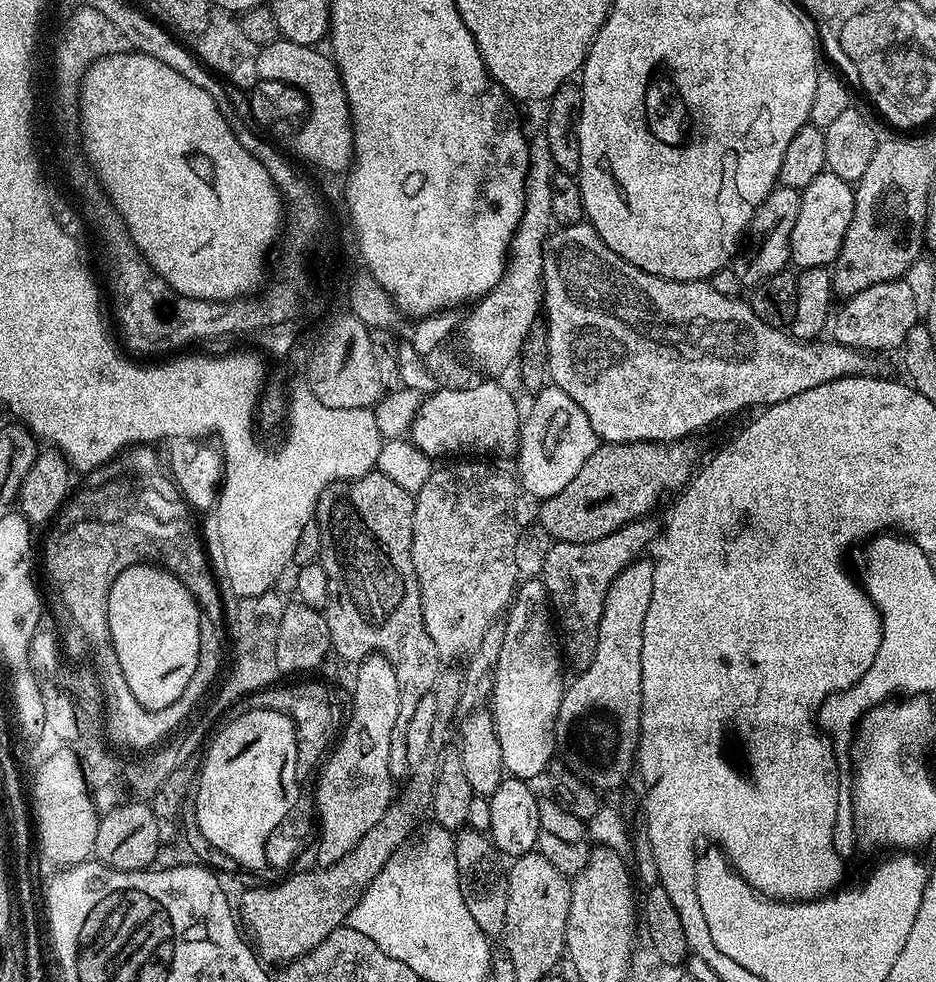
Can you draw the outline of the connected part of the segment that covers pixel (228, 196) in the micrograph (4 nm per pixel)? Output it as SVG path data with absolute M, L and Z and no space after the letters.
M126 52L107 56L103 60L93 62L80 84L80 131L82 133L82 152L88 155L87 163L99 177L100 185L108 193L113 206L120 212L126 226L137 233L136 241L145 241L152 250L156 264L168 281L176 283L182 290L191 295L199 294L230 294L234 299L247 297L255 293L256 287L266 280L266 261L269 259L274 245L282 232L285 223L285 201L280 189L270 178L266 166L258 162L253 154L238 142L234 130L228 120L222 116L222 111L214 104L213 98L206 90L194 86L187 78L182 78L178 70L166 66L166 62L158 62L158 58L150 58L144 52Z

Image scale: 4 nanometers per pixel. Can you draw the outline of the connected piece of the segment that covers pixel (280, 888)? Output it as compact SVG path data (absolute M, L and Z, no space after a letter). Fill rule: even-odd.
M430 744L430 752L422 762L411 769L408 785L399 789L392 805L378 818L378 823L362 837L362 842L346 854L337 864L319 866L310 873L288 874L281 884L269 888L248 888L238 900L238 920L255 953L265 965L283 966L305 956L326 934L341 927L349 919L360 896L374 882L378 870L394 853L409 843L408 835L416 826L416 820L429 815L432 807L432 786L436 782L438 756L436 744Z

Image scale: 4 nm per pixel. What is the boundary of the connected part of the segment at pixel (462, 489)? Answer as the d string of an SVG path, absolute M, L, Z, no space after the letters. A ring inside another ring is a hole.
M458 462L445 463L445 468L433 467L425 485L414 494L412 561L420 583L422 622L444 662L463 661L478 650L478 642L482 642L488 627L507 613L521 579L516 565L516 547L520 544L516 529L517 481L488 464L454 463Z

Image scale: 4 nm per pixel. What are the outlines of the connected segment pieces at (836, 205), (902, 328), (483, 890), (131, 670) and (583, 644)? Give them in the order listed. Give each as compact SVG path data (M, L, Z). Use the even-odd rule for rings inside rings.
M823 171L800 192L800 209L798 222L790 234L790 260L797 269L828 268L836 263L846 238L846 230L854 218L853 185L847 180L838 178L838 174Z
M904 278L882 282L878 286L870 286L858 294L847 297L841 303L844 304L841 308L839 305L830 328L836 343L847 348L861 348L867 352L881 354L888 354L891 348L899 349L906 334L910 334L910 330L918 323L916 292L908 282Z
M464 828L455 835L454 842L462 900L466 903L467 910L473 915L478 928L487 934L490 940L497 939L504 933L506 898L509 892L508 868L505 859L485 833Z
M151 562L135 564L110 586L108 625L112 645L122 666L122 678L130 686L130 694L143 708L152 712L174 702L193 677L198 662L199 618L202 608L194 592L174 572Z
M652 518L630 521L608 537L598 538L585 544L553 543L544 556L542 579L550 607L558 621L558 632L562 637L562 656L573 673L585 672L594 658L598 642L598 622L602 622L602 610L606 594L625 566L639 560L652 543L658 540L658 528Z

